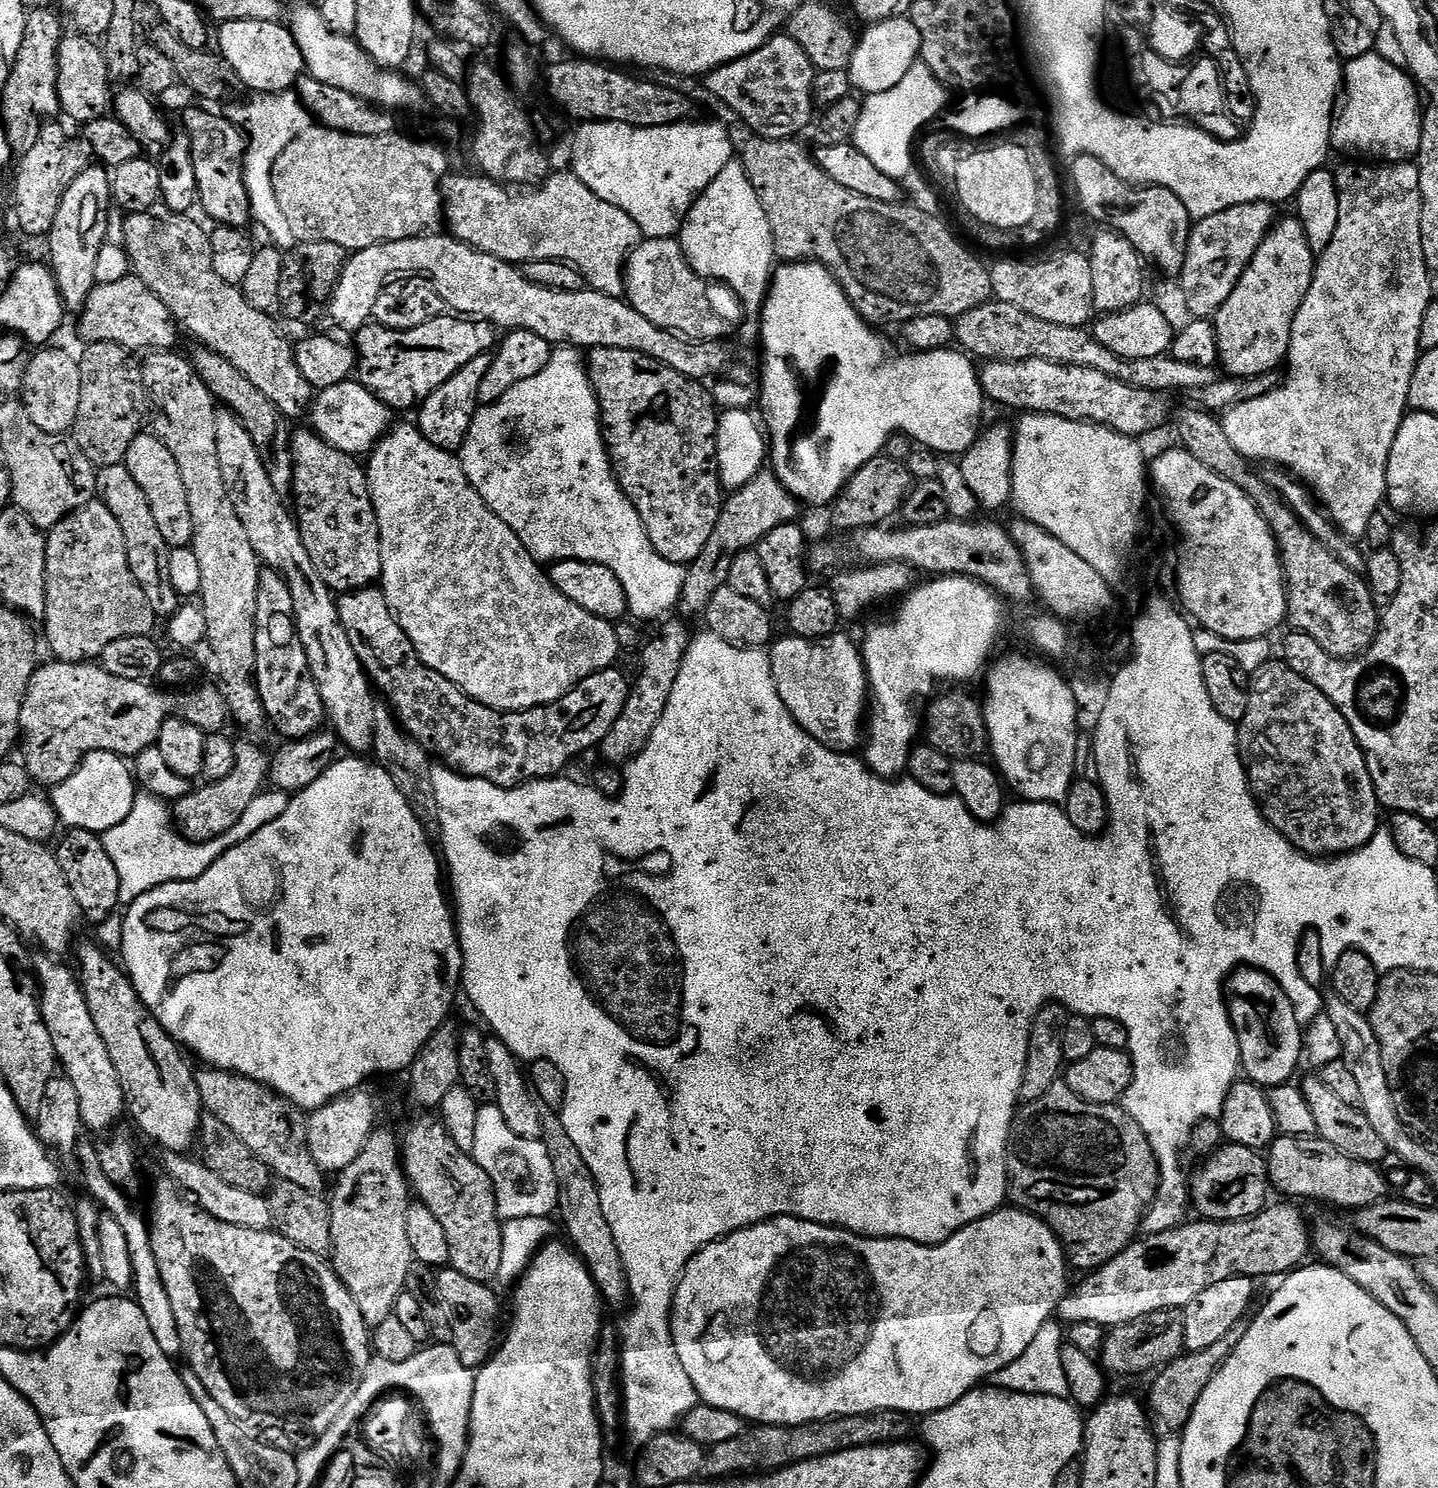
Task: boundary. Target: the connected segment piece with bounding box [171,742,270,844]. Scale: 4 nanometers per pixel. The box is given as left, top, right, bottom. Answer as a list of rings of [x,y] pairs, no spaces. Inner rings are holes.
[[[237,743],[234,774],[222,778],[222,782],[205,783],[204,788],[197,787],[188,796],[171,805],[176,831],[188,840],[193,840],[195,844],[201,844],[226,834],[226,830],[234,830],[242,814],[246,814],[250,802],[254,802],[254,798],[258,798],[265,791],[269,783],[269,763],[269,753],[264,753],[258,745]]]

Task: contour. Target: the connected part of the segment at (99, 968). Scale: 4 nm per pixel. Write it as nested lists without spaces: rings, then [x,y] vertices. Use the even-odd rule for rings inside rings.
[[[84,944],[78,948],[75,952],[77,951],[76,958],[80,962],[80,988],[84,991],[86,1006],[90,1006],[90,1018],[94,1018],[94,1026],[98,1026],[98,1034],[102,1034],[102,1042],[106,1042],[106,1050],[114,1061],[114,1070],[118,1070],[118,1082],[124,1091],[126,1112],[129,1117],[132,1115],[131,1123],[137,1129],[140,1127],[158,1147],[165,1148],[165,1153],[191,1153],[188,1151],[191,1150],[192,1143],[195,1140],[197,1143],[201,1135],[205,1111],[202,1094],[198,1094],[196,1072],[188,1065],[189,1057],[182,1051],[181,1045],[161,1026],[158,1018],[154,1018],[152,1011],[140,1001],[132,979],[117,961],[116,965],[96,944]]]

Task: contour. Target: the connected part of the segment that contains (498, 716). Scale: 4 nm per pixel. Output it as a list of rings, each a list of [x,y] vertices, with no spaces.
[[[373,586],[371,588],[359,588],[357,592],[345,592],[343,595],[339,597],[338,600],[339,606],[340,606],[340,620],[344,623],[344,629],[346,630],[346,634],[350,634],[350,642],[354,646],[354,650],[358,654],[358,658],[363,662],[364,664],[364,671],[368,673],[369,681],[374,685],[375,691],[379,693],[381,697],[382,695],[385,696],[387,707],[391,708],[396,719],[399,720],[400,725],[404,727],[404,729],[413,736],[415,740],[419,742],[421,746],[424,747],[426,751],[429,752],[441,765],[447,766],[449,768],[453,768],[456,772],[459,772],[462,776],[476,776],[480,780],[485,780],[486,782],[490,782],[491,784],[496,784],[499,786],[499,788],[516,788],[520,784],[527,784],[529,780],[546,780],[549,778],[556,778],[561,775],[560,772],[563,770],[564,767],[567,766],[568,763],[571,762],[572,759],[575,758],[575,756],[580,756],[583,754],[583,752],[588,752],[593,749],[595,749],[604,739],[606,738],[606,734],[610,734],[610,730],[614,726],[614,722],[618,722],[618,714],[622,714],[622,710],[626,706],[626,702],[628,701],[628,693],[630,691],[630,680],[627,680],[626,677],[623,676],[622,673],[619,672],[619,667],[613,666],[611,668],[603,668],[600,672],[595,672],[594,674],[590,674],[587,676],[585,680],[581,684],[577,684],[576,687],[570,689],[568,693],[565,694],[562,698],[558,698],[554,701],[553,704],[544,704],[541,708],[528,708],[524,712],[499,712],[498,710],[494,710],[490,706],[486,706],[482,702],[478,702],[474,698],[470,698],[469,696],[464,693],[464,691],[459,688],[458,686],[454,686],[454,682],[450,682],[450,678],[442,678],[442,674],[438,674],[438,670],[430,670],[430,666],[426,666],[426,662],[422,662],[422,658],[418,658],[418,650],[414,650],[414,642],[410,642],[410,638],[406,638],[406,630],[402,630],[402,626],[400,623],[396,620],[396,615],[392,613],[392,607],[388,605],[388,602],[386,598],[384,597],[383,591],[379,587]]]

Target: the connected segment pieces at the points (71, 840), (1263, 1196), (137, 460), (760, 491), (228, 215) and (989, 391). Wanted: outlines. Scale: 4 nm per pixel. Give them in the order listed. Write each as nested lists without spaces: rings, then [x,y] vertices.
[[[78,828],[64,833],[64,841],[61,842],[60,848],[55,849],[58,866],[62,866],[62,874],[66,874],[70,890],[74,890],[81,917],[92,924],[104,924],[115,914],[116,908],[121,907],[118,869],[110,859],[110,854],[106,854],[104,837],[99,832]]]
[[[1225,1143],[1190,1176],[1190,1204],[1205,1220],[1245,1220],[1270,1203],[1268,1165],[1257,1149]]]
[[[139,434],[134,442],[130,442],[130,450],[126,450],[123,463],[130,470],[134,482],[142,486],[142,494],[146,494],[146,502],[150,502],[154,522],[169,549],[189,547],[194,538],[194,518],[190,518],[190,502],[186,502],[186,486],[182,483],[182,470],[178,470],[178,462],[174,462],[174,454],[170,454],[154,434]]]
[[[761,470],[754,478],[750,478],[750,482],[746,482],[746,486],[735,489],[729,496],[732,497],[723,501],[714,534],[710,534],[702,554],[698,554],[694,563],[687,565],[686,582],[682,586],[678,605],[681,617],[699,617],[703,614],[710,598],[714,598],[714,594],[727,585],[730,562],[734,557],[740,552],[755,549],[760,540],[770,534],[770,530],[778,530],[778,526],[793,523],[801,508],[796,497],[784,489],[776,473],[771,470]]]
[[[207,107],[192,108],[184,116],[183,131],[192,139],[192,157],[200,187],[199,207],[217,225],[247,229],[252,220],[248,195],[244,185],[244,154],[246,137],[223,115],[207,112]]]
[[[1040,360],[994,361],[983,367],[979,369],[978,379],[985,397],[991,403],[993,400],[1008,408],[1021,408],[1019,411],[1024,414],[1082,420],[1133,438],[1144,438],[1147,432],[1158,431],[1170,420],[1168,404],[1164,401],[1167,399],[1161,393],[1132,388],[1098,370]]]

